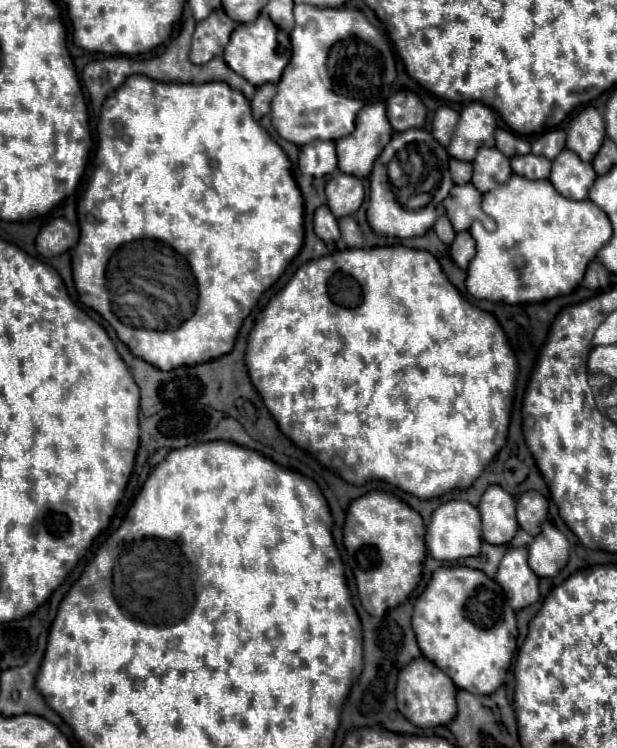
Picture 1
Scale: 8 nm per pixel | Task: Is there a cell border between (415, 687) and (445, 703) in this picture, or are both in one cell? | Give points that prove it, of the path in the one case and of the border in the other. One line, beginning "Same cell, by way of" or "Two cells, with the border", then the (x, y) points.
Same cell, by way of (432, 685)

